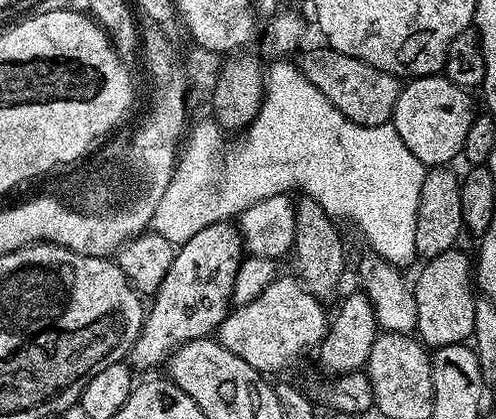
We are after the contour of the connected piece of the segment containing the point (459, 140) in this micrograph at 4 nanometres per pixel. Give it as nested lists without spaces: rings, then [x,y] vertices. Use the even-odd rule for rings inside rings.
[[[443,73],[410,79],[401,86],[390,122],[398,137],[402,137],[402,145],[406,145],[406,149],[410,149],[410,153],[414,153],[425,168],[442,167],[451,164],[451,159],[461,158],[466,133],[478,114],[477,108],[472,108],[472,99],[468,95],[471,94],[465,88],[454,85],[454,81],[447,79]]]

